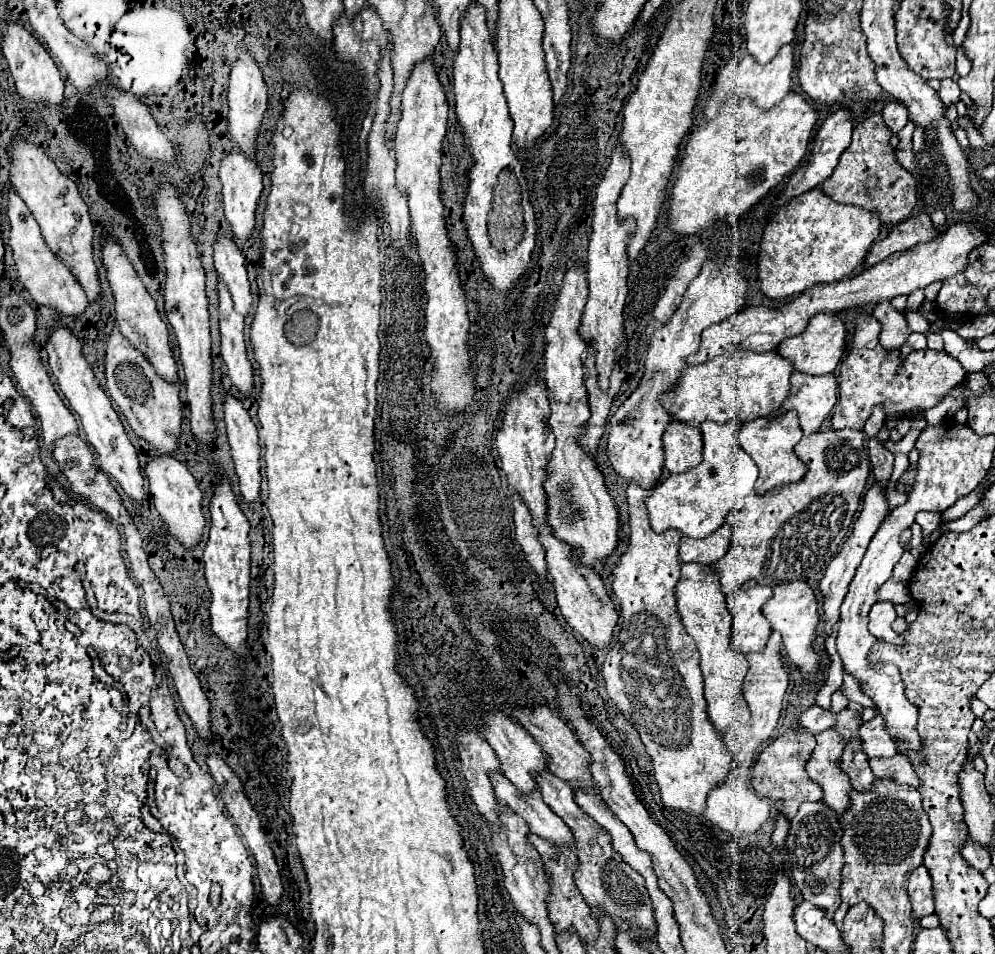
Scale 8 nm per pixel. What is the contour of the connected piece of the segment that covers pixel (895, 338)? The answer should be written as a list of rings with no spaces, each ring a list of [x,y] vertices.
[[[879,302],[879,304],[875,306],[873,316],[875,316],[877,320],[879,320],[879,312],[881,312],[881,324],[883,324],[881,344],[883,344],[885,348],[899,348],[899,346],[908,339],[909,334],[911,334],[903,312],[895,310],[889,302]]]

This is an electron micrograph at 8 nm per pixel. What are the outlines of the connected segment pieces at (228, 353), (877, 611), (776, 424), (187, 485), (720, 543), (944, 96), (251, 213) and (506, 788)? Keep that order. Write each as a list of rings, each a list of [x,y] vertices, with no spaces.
[[[221,278],[219,284],[219,328],[221,328],[221,358],[227,364],[231,382],[241,392],[251,392],[253,388],[253,366],[247,360],[245,338],[243,338],[243,316],[235,312],[231,294]]]
[[[877,602],[869,612],[869,632],[885,642],[901,646],[903,640],[891,630],[891,622],[897,618],[893,602]]]
[[[793,410],[787,412],[785,416],[777,418],[777,420],[761,418],[761,420],[751,420],[749,424],[743,424],[741,434],[737,434],[737,440],[739,440],[741,448],[753,458],[753,462],[759,468],[755,492],[763,494],[763,492],[769,492],[769,490],[777,490],[781,486],[795,484],[805,476],[807,466],[793,452],[793,448],[801,440],[801,436],[803,436],[803,432],[801,432],[799,422],[797,422],[797,412],[793,412]]]
[[[147,456],[145,464],[145,476],[149,480],[149,494],[153,496],[155,508],[169,526],[169,532],[185,546],[191,548],[201,540],[203,528],[205,528],[205,516],[201,510],[201,490],[193,478],[193,474],[187,470],[187,466],[173,456]]]
[[[725,522],[721,528],[717,528],[707,538],[681,538],[679,544],[679,560],[681,562],[697,562],[697,564],[713,564],[721,560],[721,556],[729,550],[733,528]]]
[[[951,78],[941,80],[941,88],[939,88],[937,94],[939,94],[939,98],[941,98],[945,110],[947,110],[951,104],[957,104],[957,102],[961,100],[961,90],[959,90],[957,82],[951,80]]]
[[[229,152],[221,160],[221,184],[223,184],[223,204],[225,204],[225,216],[233,228],[233,236],[239,238],[241,242],[247,242],[253,228],[255,228],[255,210],[257,210],[257,200],[261,196],[263,184],[261,184],[261,170],[253,160],[249,160],[241,152]]]
[[[491,772],[489,778],[493,784],[495,796],[501,802],[509,804],[509,808],[527,822],[533,834],[539,834],[541,838],[553,840],[557,844],[573,846],[573,836],[565,828],[565,822],[559,816],[553,816],[551,808],[543,802],[539,790],[519,792],[501,772]]]

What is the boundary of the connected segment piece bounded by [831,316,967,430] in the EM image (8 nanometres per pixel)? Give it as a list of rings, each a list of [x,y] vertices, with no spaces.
[[[859,316],[855,320],[851,350],[847,352],[839,368],[841,396],[831,416],[833,430],[843,430],[843,428],[863,430],[875,406],[883,406],[887,418],[889,416],[913,418],[913,414],[937,406],[937,402],[941,402],[941,396],[953,390],[967,376],[967,370],[959,364],[959,360],[951,358],[943,350],[941,352],[917,350],[911,352],[907,358],[901,358],[899,350],[885,350],[879,344],[879,332],[881,332],[881,324],[873,316]]]

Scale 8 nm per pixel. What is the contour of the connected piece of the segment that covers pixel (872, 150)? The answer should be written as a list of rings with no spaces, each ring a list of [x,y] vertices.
[[[873,114],[855,124],[849,148],[841,154],[839,164],[835,166],[831,178],[821,184],[821,190],[835,202],[875,212],[883,224],[899,224],[911,216],[917,204],[917,190],[915,176],[897,164],[889,138],[891,132],[885,128],[881,114]]]

